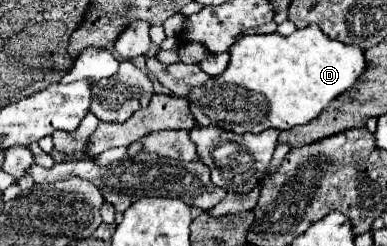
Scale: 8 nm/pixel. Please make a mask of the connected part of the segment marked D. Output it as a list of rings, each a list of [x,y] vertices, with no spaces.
[[[307,26],[293,32],[293,36],[273,34],[251,34],[243,36],[231,48],[231,60],[223,74],[207,80],[203,86],[189,92],[191,114],[201,126],[217,126],[231,132],[253,132],[259,134],[267,128],[289,130],[297,124],[307,124],[327,108],[331,100],[355,86],[355,80],[365,68],[363,50],[347,46],[339,40],[331,40],[319,26]]]

